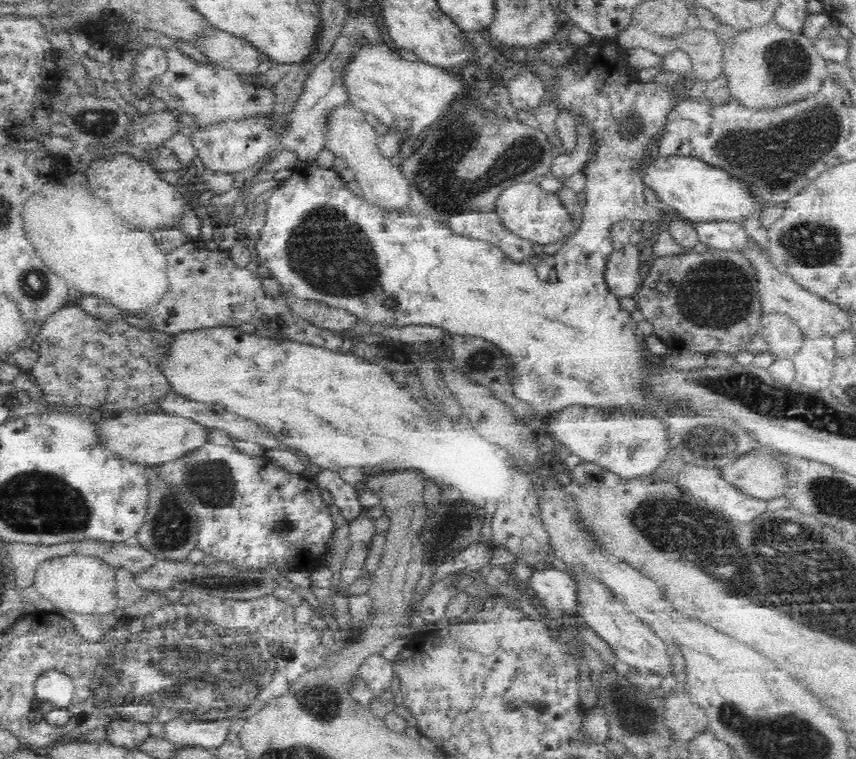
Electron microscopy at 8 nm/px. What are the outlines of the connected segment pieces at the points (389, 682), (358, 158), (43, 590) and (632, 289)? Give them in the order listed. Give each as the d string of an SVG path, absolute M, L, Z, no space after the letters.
M372 655L364 661L359 668L359 677L376 694L395 689L397 681L393 662L385 660L381 655Z
M352 102L342 103L325 116L325 148L332 150L336 157L348 163L347 168L352 169L356 175L352 186L368 202L380 206L385 211L408 212L406 206L411 201L410 183L404 177L401 168L394 166L390 162L391 158L384 158L380 153L376 146L378 136L373 127L373 120L356 109Z
M69 554L62 558L44 561L36 569L36 578L32 585L38 590L42 602L52 602L56 608L84 615L110 614L118 604L117 581L114 568L107 562L94 556Z
M628 244L609 256L605 277L612 294L622 298L633 297L638 292L643 283L640 277L641 251L638 247Z

